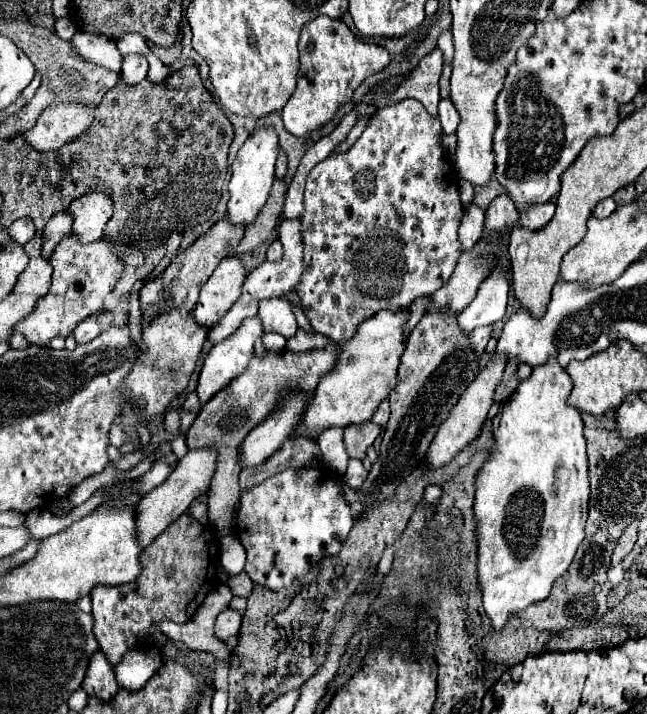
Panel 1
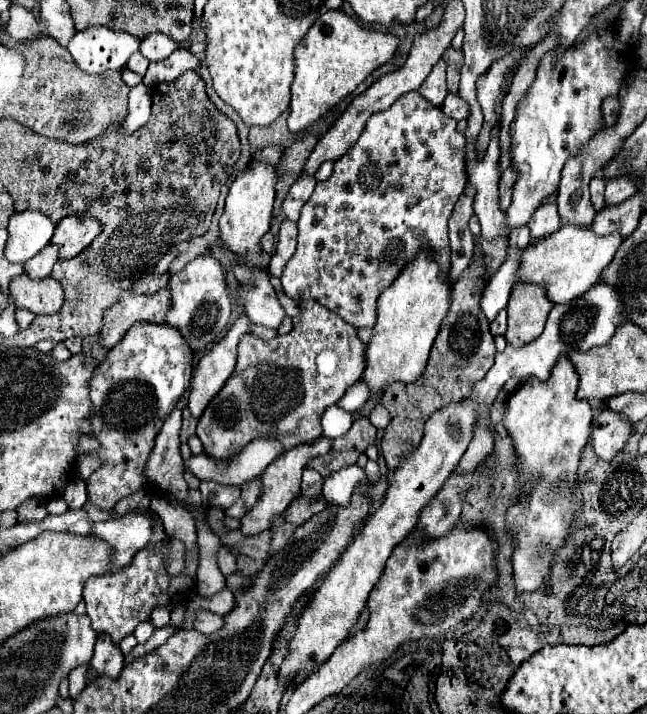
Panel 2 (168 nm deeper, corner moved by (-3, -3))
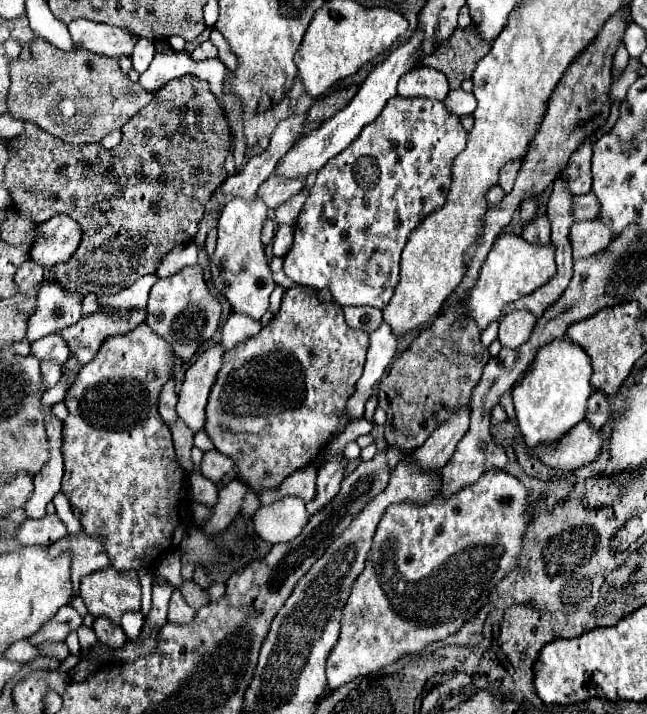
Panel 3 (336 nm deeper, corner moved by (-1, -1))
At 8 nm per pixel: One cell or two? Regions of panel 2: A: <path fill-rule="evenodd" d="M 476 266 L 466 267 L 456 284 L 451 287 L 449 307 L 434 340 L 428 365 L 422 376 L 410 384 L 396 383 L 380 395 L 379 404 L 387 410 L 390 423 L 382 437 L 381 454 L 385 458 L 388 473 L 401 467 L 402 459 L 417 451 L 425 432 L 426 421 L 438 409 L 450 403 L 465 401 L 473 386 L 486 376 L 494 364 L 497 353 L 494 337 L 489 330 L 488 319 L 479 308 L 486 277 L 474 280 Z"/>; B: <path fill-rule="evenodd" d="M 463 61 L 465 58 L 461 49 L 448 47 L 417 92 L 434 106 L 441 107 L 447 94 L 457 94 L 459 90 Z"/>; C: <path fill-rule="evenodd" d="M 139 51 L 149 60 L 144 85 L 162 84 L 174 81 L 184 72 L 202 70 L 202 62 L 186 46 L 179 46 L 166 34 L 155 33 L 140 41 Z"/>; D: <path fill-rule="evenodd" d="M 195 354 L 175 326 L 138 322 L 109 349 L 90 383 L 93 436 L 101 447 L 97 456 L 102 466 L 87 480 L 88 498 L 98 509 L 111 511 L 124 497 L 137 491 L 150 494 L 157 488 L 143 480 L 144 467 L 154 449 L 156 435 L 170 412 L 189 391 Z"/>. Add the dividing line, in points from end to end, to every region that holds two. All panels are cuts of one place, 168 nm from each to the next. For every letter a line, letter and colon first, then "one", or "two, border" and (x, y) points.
A: one
B: two, border (443, 58), (446, 64), (446, 89), (449, 92)
C: two, border (180, 46), (164, 58), (149, 63)
D: one

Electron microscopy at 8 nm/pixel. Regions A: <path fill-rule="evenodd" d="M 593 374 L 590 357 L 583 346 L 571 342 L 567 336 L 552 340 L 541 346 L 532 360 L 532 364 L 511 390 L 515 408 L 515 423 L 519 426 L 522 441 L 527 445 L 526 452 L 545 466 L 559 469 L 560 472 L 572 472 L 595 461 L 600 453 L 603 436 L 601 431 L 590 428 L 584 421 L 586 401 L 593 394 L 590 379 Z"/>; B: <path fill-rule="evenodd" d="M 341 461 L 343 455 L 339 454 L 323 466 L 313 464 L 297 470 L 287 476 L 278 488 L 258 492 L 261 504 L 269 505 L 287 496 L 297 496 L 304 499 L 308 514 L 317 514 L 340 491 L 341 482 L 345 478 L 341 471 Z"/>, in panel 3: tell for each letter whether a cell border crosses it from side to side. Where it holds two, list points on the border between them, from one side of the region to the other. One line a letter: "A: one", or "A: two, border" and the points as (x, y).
A: two, border (582, 418), (556, 441), (538, 443), (532, 447), (527, 447)
B: two, border (318, 466), (314, 494), (307, 503)

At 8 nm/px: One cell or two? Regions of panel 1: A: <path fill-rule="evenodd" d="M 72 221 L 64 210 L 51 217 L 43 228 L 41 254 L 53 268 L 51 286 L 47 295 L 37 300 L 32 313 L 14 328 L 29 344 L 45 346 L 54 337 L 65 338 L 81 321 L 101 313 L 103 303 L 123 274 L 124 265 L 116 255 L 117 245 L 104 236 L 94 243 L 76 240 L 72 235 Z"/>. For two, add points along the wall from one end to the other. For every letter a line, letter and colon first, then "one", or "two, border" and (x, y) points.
A: two, border (71, 234), (54, 249), (49, 259)

